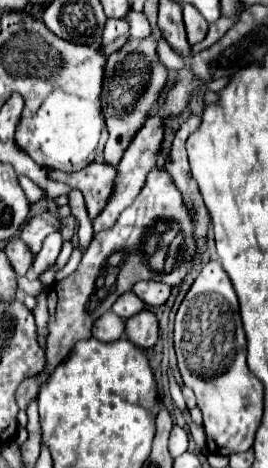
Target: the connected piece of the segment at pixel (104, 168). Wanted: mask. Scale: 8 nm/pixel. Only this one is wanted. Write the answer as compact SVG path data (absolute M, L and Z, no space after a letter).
M99 161L89 163L79 173L65 173L65 171L53 171L49 169L49 177L63 181L75 189L79 189L85 197L85 205L89 211L89 217L97 217L97 213L103 209L103 205L109 199L109 193L113 189L117 169Z

